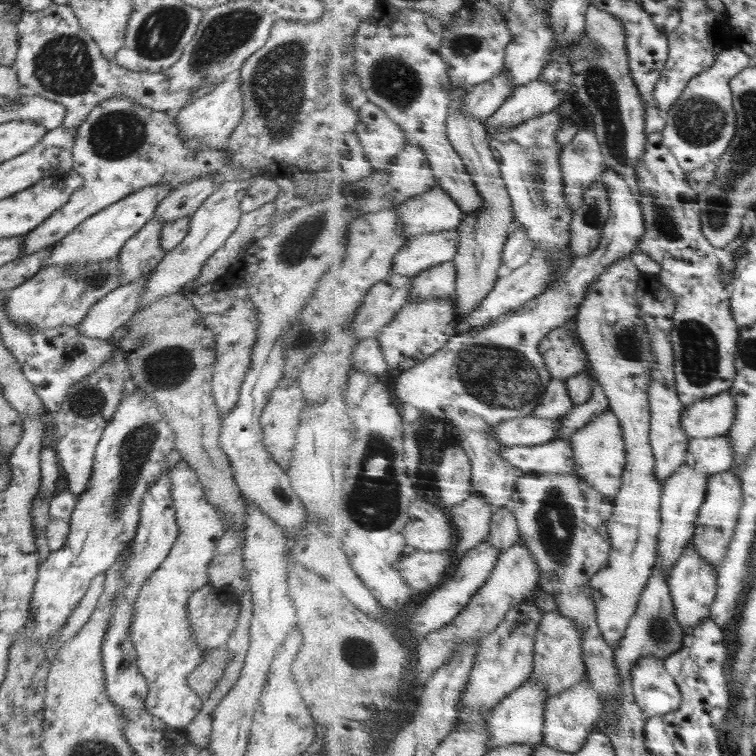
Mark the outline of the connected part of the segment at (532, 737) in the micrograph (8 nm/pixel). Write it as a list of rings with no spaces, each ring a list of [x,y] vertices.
[[[529,679],[526,684],[515,690],[491,714],[490,726],[491,750],[511,744],[543,744],[546,735],[547,688],[539,680]]]

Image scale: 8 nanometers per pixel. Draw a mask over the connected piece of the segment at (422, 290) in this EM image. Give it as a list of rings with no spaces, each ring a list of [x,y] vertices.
[[[453,260],[421,272],[415,278],[408,303],[414,304],[421,299],[455,296],[458,278],[459,268]]]

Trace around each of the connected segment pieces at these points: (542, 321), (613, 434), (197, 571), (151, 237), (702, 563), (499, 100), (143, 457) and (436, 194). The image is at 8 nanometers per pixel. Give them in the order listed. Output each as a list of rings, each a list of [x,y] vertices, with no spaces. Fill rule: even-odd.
[[[607,166],[602,179],[610,188],[612,216],[608,219],[607,226],[604,228],[604,240],[598,251],[590,256],[576,257],[573,265],[564,276],[560,276],[560,279],[551,288],[548,288],[543,295],[537,296],[522,308],[500,317],[488,326],[468,332],[461,331],[460,334],[453,336],[449,343],[434,356],[431,356],[430,359],[410,370],[391,376],[395,396],[399,396],[401,403],[412,404],[420,411],[427,412],[427,414],[448,419],[456,426],[460,432],[460,444],[464,446],[466,453],[472,458],[472,465],[474,465],[473,490],[482,492],[483,496],[486,496],[488,501],[495,506],[495,512],[510,506],[520,480],[524,476],[528,476],[528,473],[504,459],[504,450],[508,448],[508,445],[500,443],[491,434],[491,428],[515,418],[534,416],[534,412],[538,410],[540,403],[545,399],[544,395],[547,394],[550,383],[553,381],[544,355],[540,352],[543,340],[550,332],[567,326],[570,319],[578,318],[580,307],[583,306],[591,288],[595,286],[603,272],[607,271],[607,268],[611,267],[617,260],[636,253],[638,246],[640,246],[638,239],[647,229],[643,206],[630,183],[615,168],[610,166]]]
[[[609,408],[602,416],[597,416],[584,430],[579,430],[572,445],[576,448],[578,476],[594,489],[617,497],[624,487],[624,474],[628,466],[628,446],[624,435],[623,421],[618,413]]]
[[[182,460],[172,472],[172,499],[176,510],[177,539],[164,562],[140,587],[133,602],[133,619],[129,628],[130,640],[137,652],[137,665],[147,680],[148,694],[145,709],[168,727],[183,731],[200,712],[200,696],[187,685],[187,676],[205,659],[206,650],[193,642],[187,616],[189,596],[210,584],[208,567],[217,554],[217,542],[224,534],[218,513],[208,503],[199,479]]]
[[[157,218],[150,219],[132,238],[130,238],[120,254],[121,286],[130,284],[151,272],[165,255],[162,249],[161,230],[163,224]]]
[[[692,542],[670,577],[679,621],[687,634],[694,635],[697,626],[712,617],[712,609],[719,595],[719,578],[718,568],[715,568],[715,564],[707,562],[706,557],[702,556],[695,547],[695,542]]]
[[[507,72],[471,89],[464,111],[480,120],[490,120],[516,94],[516,86]]]
[[[130,387],[129,395],[123,397],[113,414],[112,420],[102,433],[98,441],[96,456],[94,456],[94,468],[92,470],[92,482],[88,488],[76,500],[76,506],[70,518],[69,533],[65,545],[57,552],[50,554],[39,563],[38,577],[29,611],[33,614],[33,638],[43,646],[61,628],[72,611],[78,606],[82,597],[88,591],[92,579],[106,571],[119,559],[126,545],[133,540],[139,524],[139,509],[142,505],[142,497],[148,491],[148,487],[166,473],[166,457],[175,450],[176,435],[168,426],[168,421],[159,411],[158,403],[148,396],[142,389]]]
[[[439,184],[424,195],[407,200],[399,208],[403,226],[407,229],[410,239],[459,228],[466,212],[443,187]]]

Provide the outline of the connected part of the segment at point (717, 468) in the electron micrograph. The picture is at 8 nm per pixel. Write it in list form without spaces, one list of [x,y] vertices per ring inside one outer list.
[[[728,434],[708,439],[692,439],[687,463],[696,465],[696,469],[690,469],[694,473],[707,473],[710,477],[730,471],[736,460],[736,449],[732,445],[732,439]]]

